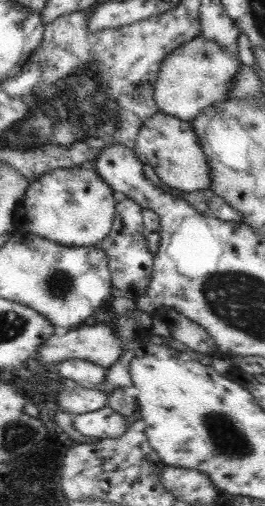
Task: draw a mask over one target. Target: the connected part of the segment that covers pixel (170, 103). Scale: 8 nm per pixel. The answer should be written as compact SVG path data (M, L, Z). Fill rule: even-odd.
M200 34L178 46L162 59L153 88L153 101L162 113L191 122L204 108L221 101L229 101L234 76L242 62L234 47L221 46Z

